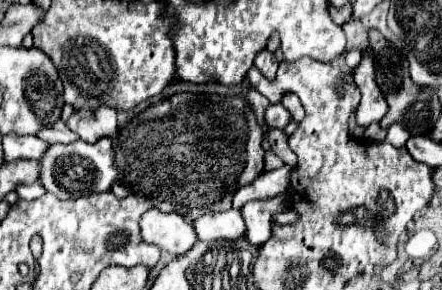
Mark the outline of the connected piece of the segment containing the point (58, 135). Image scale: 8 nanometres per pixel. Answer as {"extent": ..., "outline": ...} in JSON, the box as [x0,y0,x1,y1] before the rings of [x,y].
{"extent":[39,119,79,143],"outline":[[[59,119],[55,125],[53,125],[53,129],[49,129],[49,131],[41,131],[41,135],[39,135],[41,139],[45,139],[47,143],[75,143],[75,141],[79,141],[79,137]]]}

